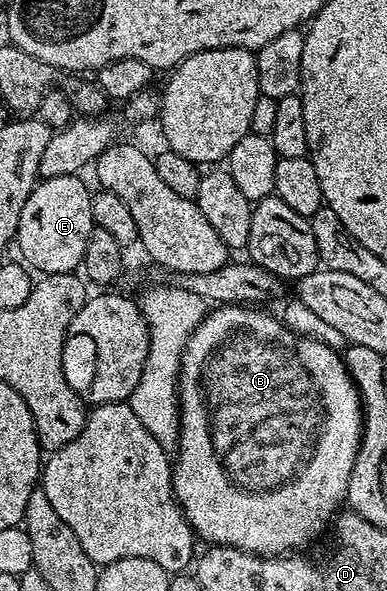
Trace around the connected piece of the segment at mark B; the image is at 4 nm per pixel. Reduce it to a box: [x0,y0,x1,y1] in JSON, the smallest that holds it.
[171,305,363,557]

